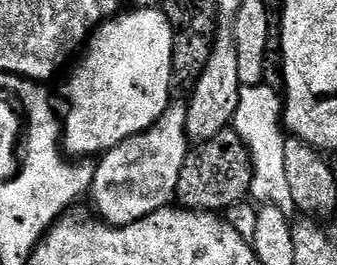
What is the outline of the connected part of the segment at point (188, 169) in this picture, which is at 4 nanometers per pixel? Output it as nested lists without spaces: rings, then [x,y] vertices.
[[[229,128],[218,132],[210,140],[193,145],[182,164],[182,176],[178,176],[175,201],[185,210],[210,210],[228,212],[252,192],[252,158],[244,142]]]

